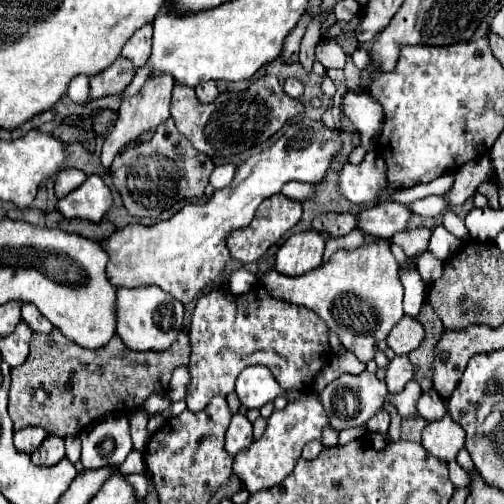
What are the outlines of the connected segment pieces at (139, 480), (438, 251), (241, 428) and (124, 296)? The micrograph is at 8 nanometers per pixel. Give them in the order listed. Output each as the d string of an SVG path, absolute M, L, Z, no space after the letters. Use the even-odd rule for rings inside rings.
M126 474L124 478L142 498L146 496L146 478L144 478L144 474Z
M438 226L432 232L432 238L430 238L430 244L428 244L426 250L438 260L446 260L446 258L454 256L458 248L460 248L460 240L456 236L452 236L446 228Z
M236 414L226 432L226 450L230 456L236 456L238 452L246 450L250 444L252 444L252 424L246 416Z
M138 286L138 288L120 288L116 298L116 314L118 314L118 336L122 342L134 352L162 352L168 350L178 334L184 330L184 314L186 308L172 298L172 294L164 292L160 286Z

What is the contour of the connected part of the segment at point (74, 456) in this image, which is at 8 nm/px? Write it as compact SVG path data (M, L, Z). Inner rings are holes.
M76 436L66 438L66 458L76 464L80 460L80 440Z

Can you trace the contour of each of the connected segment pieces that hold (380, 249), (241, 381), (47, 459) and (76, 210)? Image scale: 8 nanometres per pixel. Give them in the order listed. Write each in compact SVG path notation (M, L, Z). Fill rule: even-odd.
M380 240L352 252L340 250L320 268L296 278L288 278L270 268L260 276L260 284L274 298L314 310L320 318L324 318L328 328L338 334L346 350L362 362L372 360L374 344L386 340L394 324L404 316L398 262L390 252L388 240ZM320 272L328 272L328 286L320 286Z
M248 366L240 372L236 380L236 394L246 408L262 408L264 404L274 402L280 394L285 394L289 402L299 398L299 392L282 390L266 366Z
M48 436L48 438L38 446L38 450L32 452L30 458L32 458L32 464L46 468L46 466L52 466L52 464L60 462L64 456L64 440L58 438L58 436Z
M94 174L80 188L58 200L58 210L64 218L82 218L90 222L100 222L112 208L112 192L104 180Z

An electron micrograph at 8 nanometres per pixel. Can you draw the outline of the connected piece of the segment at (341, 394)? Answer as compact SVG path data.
M364 370L362 374L342 374L334 382L330 382L322 390L320 400L322 400L324 408L328 410L328 418L332 422L332 428L340 432L340 430L346 430L346 428L364 426L384 406L386 396L388 396L386 384L382 380L378 380L376 374Z

